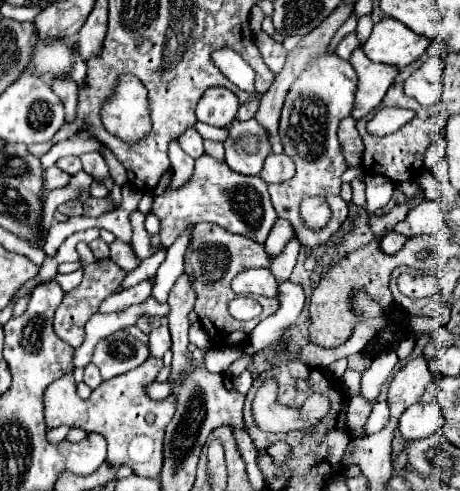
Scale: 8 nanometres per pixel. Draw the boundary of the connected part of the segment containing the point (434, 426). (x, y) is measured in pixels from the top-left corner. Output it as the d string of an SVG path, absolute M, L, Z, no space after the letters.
M418 402L400 416L400 434L404 440L420 440L434 434L444 424L444 414L438 404Z

